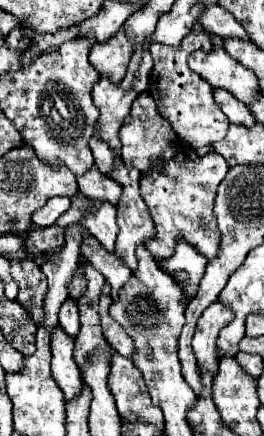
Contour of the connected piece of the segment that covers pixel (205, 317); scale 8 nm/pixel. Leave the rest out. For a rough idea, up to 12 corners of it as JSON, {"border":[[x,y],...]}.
{"border":[[216,301],[196,325],[192,349],[198,367],[218,373],[216,337],[230,311]]}

